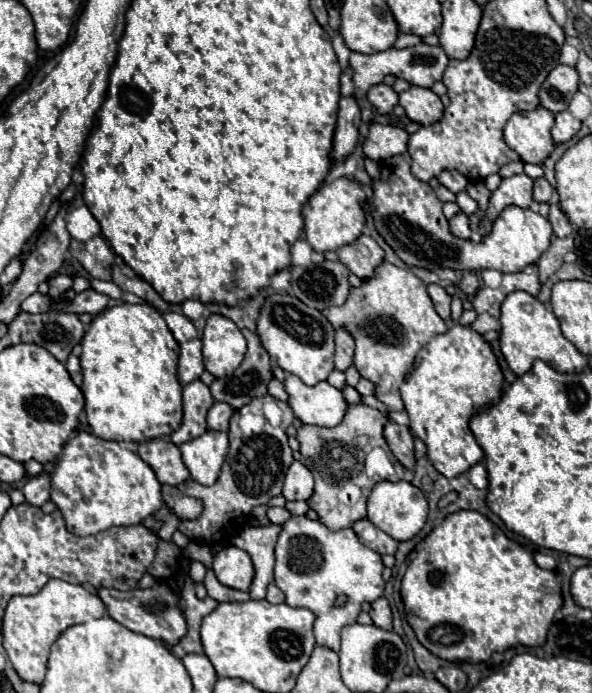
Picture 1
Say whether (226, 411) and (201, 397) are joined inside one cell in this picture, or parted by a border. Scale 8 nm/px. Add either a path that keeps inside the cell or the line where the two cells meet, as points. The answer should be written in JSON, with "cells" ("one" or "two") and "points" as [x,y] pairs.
{"cells":"two","points":[[208,430],[207,415],[209,409],[211,409],[211,407],[216,402]]}

